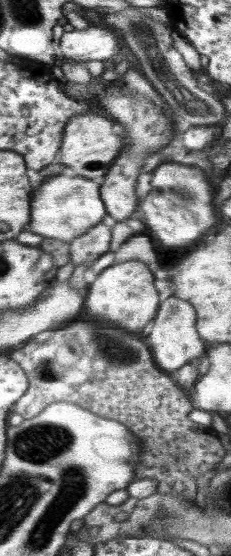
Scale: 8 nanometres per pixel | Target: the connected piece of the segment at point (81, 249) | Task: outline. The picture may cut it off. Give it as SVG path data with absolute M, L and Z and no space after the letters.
M106 216L95 226L91 227L85 234L74 238L69 243L68 256L65 260L70 260L73 264L92 263L102 254L109 251L112 239L113 218Z

